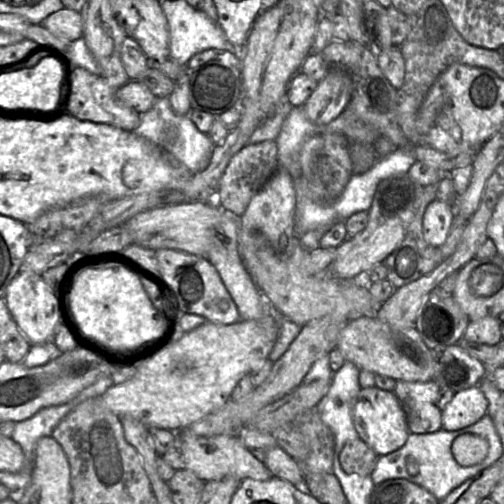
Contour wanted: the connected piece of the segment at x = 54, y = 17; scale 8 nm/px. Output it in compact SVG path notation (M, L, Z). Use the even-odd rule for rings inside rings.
M63 7L45 18L41 25L54 36L73 42L83 38L83 19L80 12Z

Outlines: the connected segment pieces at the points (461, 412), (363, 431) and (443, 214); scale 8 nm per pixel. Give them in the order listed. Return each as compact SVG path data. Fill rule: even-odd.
M478 386L454 394L442 410L442 428L456 431L466 428L487 414L488 400Z
M376 386L361 389L352 407L352 420L359 438L379 456L400 449L410 434L406 414L398 398L393 391L382 390Z
M438 199L430 202L422 221L425 241L433 247L441 247L446 242L456 218L455 207Z

